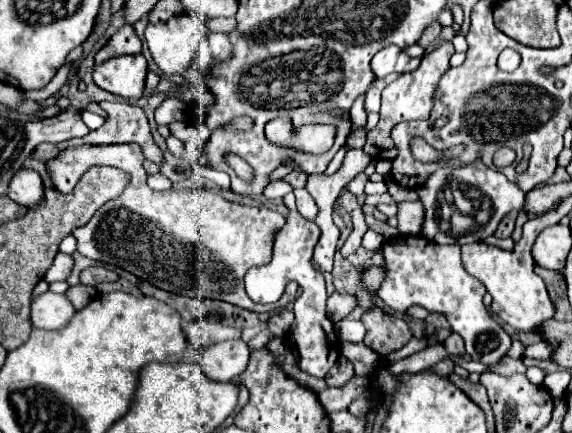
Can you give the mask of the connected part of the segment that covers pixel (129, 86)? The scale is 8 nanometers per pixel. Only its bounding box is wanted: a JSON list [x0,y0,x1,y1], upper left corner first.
[94,54,148,100]

